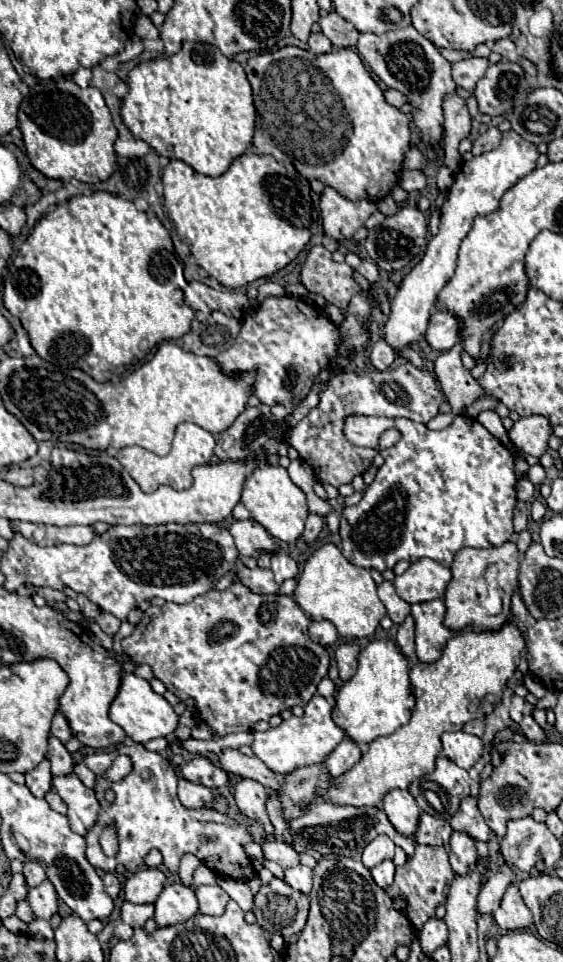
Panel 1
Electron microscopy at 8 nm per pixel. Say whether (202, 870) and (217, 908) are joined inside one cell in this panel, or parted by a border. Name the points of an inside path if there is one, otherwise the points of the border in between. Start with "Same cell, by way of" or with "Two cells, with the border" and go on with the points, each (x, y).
Two cells, with the border (196, 889), (200, 888), (200, 886), (203, 885), (212, 885), (215, 883)

